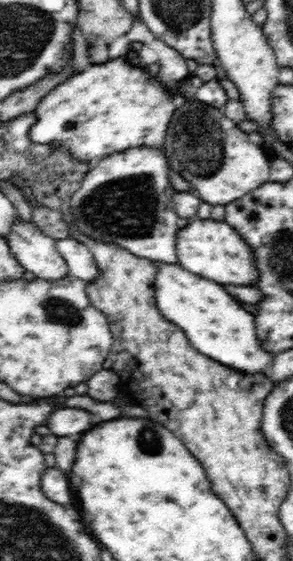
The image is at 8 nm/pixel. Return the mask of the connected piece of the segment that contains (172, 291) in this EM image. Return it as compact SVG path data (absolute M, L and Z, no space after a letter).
M159 263L155 280L158 309L187 334L192 347L204 354L204 357L236 371L246 374L262 373L273 363L275 356L256 335L255 315L246 311L239 301L224 290L223 285L198 278L192 272L186 272L179 264Z

